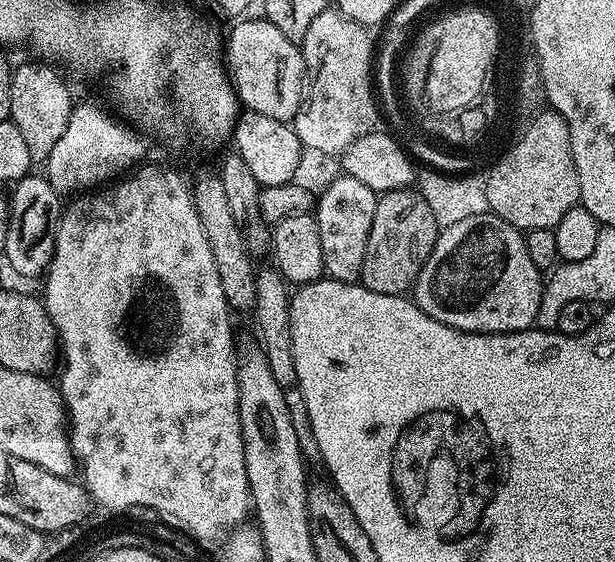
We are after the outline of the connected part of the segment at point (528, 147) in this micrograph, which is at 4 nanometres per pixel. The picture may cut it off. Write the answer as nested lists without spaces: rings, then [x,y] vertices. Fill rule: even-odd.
[[[543,110],[542,118],[532,126],[523,142],[504,158],[502,166],[492,174],[490,183],[490,202],[495,206],[495,215],[509,225],[516,226],[519,231],[550,230],[569,212],[569,208],[580,205],[579,185],[577,184],[577,168],[573,164],[573,152],[569,140],[569,128],[565,120],[559,121],[554,110]]]

